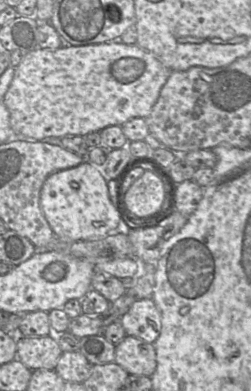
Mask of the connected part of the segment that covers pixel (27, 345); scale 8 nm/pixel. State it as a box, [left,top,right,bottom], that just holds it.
[16,332,63,371]

